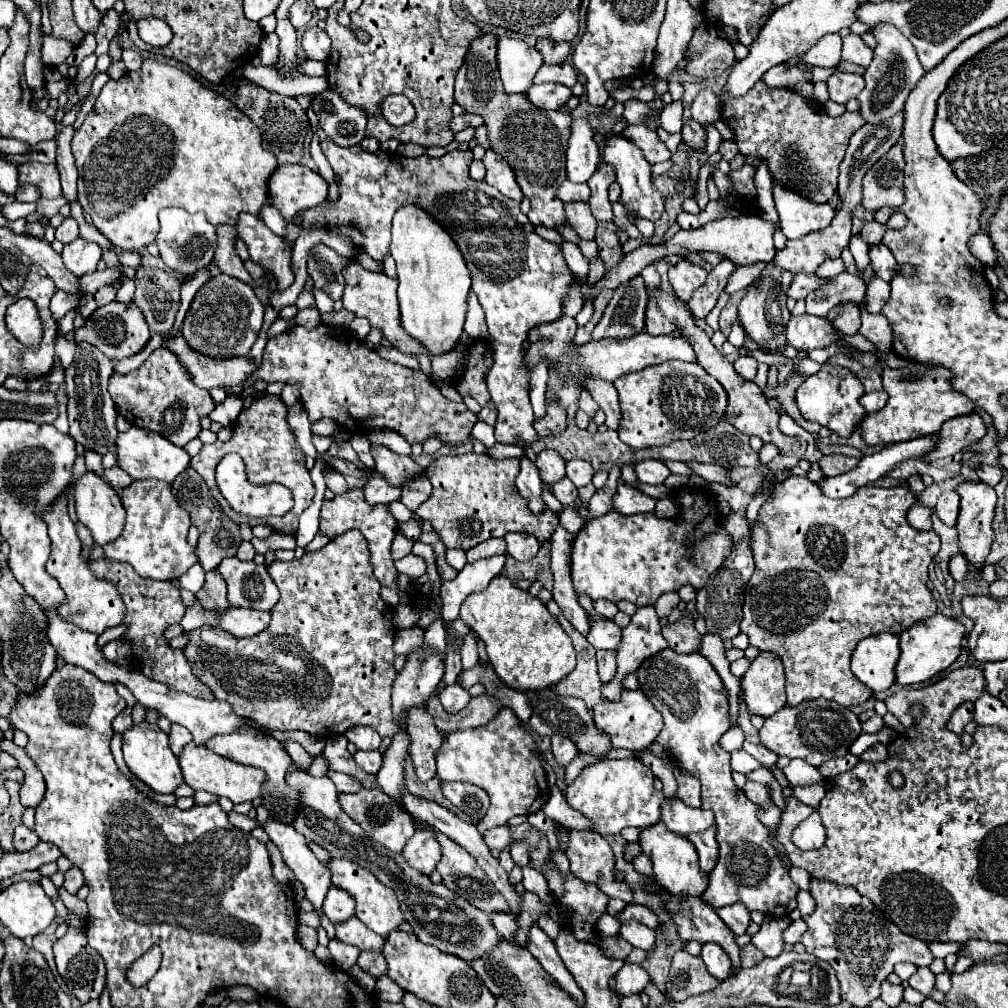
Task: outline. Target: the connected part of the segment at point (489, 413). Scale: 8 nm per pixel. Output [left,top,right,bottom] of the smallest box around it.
[477,400,497,426]

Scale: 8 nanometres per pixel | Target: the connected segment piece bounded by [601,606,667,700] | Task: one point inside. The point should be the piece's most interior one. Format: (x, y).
(642, 638)

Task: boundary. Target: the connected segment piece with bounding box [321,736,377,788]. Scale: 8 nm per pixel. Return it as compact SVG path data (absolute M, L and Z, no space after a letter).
M337 736L337 738L329 738L329 740L327 740L321 756L327 760L329 770L333 770L333 772L343 772L343 774L349 774L349 776L353 776L353 778L359 778L365 788L377 788L375 776L363 772L363 770L357 768L357 764L353 762L353 756L347 752L347 742L349 742L349 740L347 740L345 736Z

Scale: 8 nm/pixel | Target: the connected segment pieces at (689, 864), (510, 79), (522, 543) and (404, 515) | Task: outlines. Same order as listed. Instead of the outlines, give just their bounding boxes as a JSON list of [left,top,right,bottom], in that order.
[[637,822,709,896],[497,38,541,94],[503,532,539,562],[389,501,413,522]]

